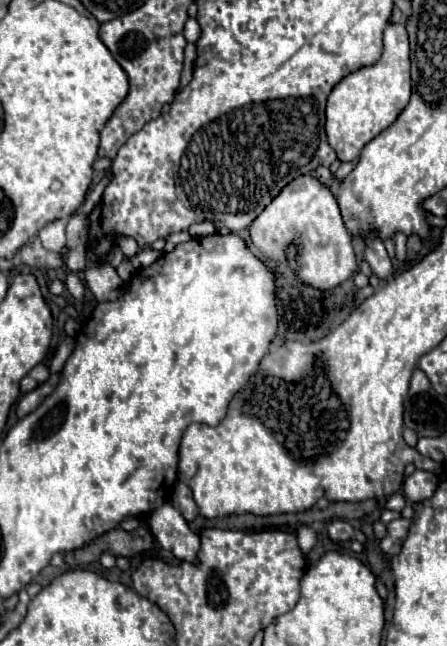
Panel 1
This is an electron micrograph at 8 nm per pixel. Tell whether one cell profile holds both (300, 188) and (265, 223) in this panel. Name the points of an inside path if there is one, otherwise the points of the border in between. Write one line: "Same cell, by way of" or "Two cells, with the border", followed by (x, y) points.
Same cell, by way of (282, 204)

